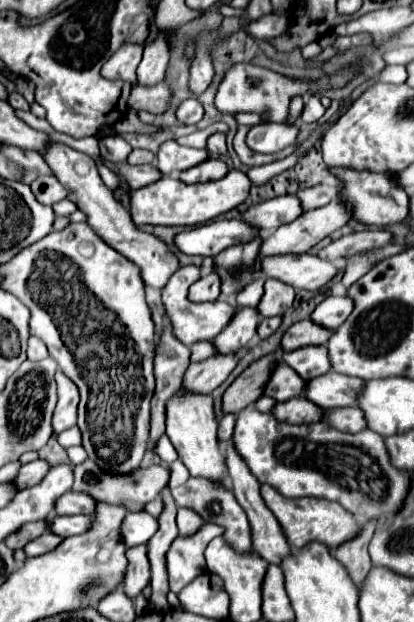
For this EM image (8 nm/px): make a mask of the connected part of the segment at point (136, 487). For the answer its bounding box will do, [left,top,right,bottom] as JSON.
[72,458,170,512]

